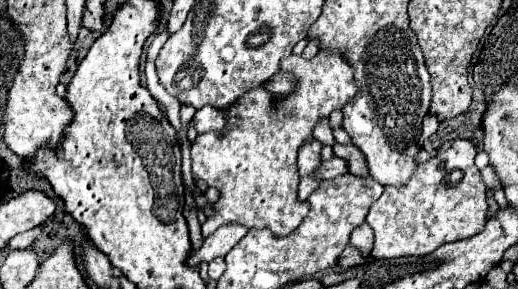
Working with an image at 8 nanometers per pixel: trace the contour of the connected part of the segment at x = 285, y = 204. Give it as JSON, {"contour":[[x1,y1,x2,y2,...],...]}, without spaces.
{"contour":[[320,50,314,58,306,60,302,54,290,54,280,62,278,74,294,74,296,84,294,92,286,96,276,96,268,92,266,84,258,84,250,88,244,96,240,96,230,108,224,108,226,126,224,132,206,132,198,134,192,144,192,174,194,178,202,180,208,186,214,186,220,190,220,198,212,204,212,214,202,224,202,236,210,236,216,228,222,224,246,224,246,228,268,228,274,232,274,236,288,236,294,232,300,222,308,214,308,202,298,200,298,152,306,142,312,142,312,130,322,120,328,120,330,112,342,110,354,92,358,90,354,84,354,68,350,68,350,62,342,56,342,52,334,50]]}

